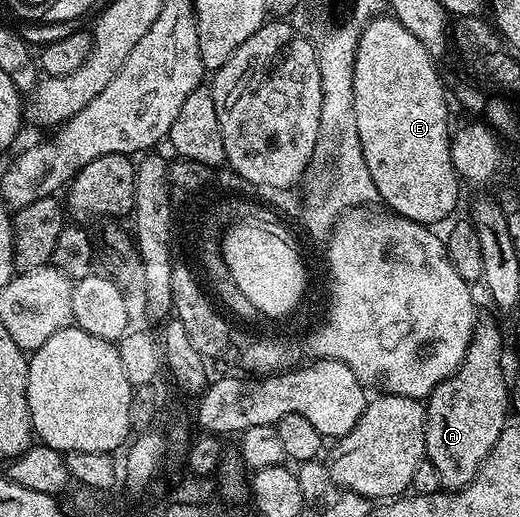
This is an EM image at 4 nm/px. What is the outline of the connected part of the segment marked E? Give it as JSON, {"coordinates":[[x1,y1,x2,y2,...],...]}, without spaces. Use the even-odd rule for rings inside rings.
{"coordinates":[[392,16,374,18,368,24,368,28,364,28,364,32,360,36,360,44,356,48,356,60,354,61,356,132,360,132,360,148,364,152,364,164,368,164,368,172,372,172,372,184,376,184,379,199,383,203,386,201,390,205,387,207,393,213,398,214,401,218,407,218,428,227,433,227,434,222,444,221,457,208,458,185,460,185,460,179,458,173,454,170,452,156,450,155,452,125,450,126,450,110,446,107,446,90,442,87,442,78,438,75,434,62,435,59,424,48,424,44,420,44,420,40,416,40,416,36,412,36,412,32,408,32,408,28,404,28,404,24,400,24]]}

